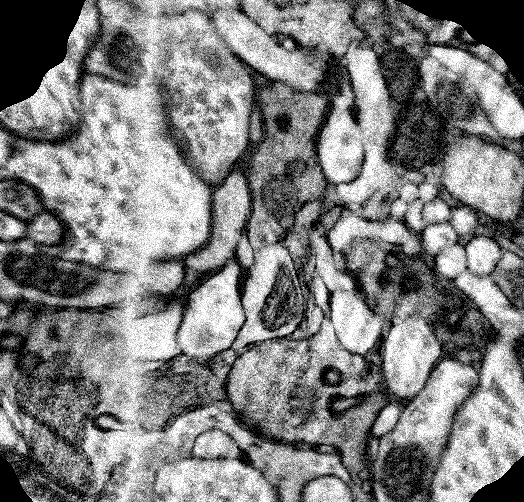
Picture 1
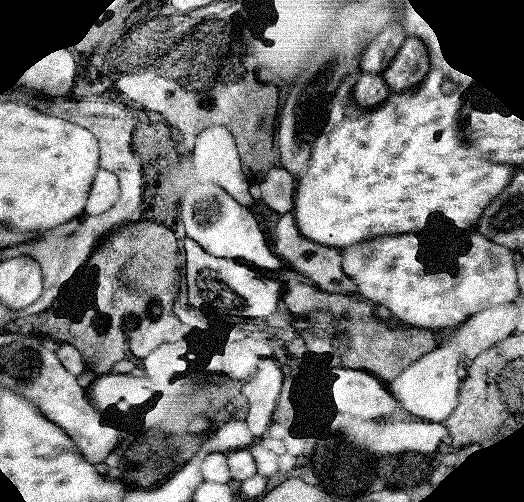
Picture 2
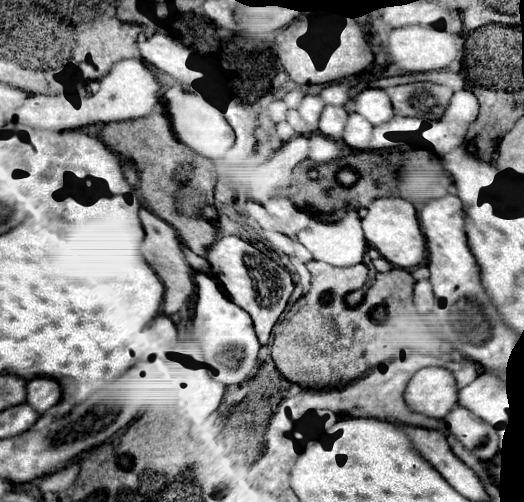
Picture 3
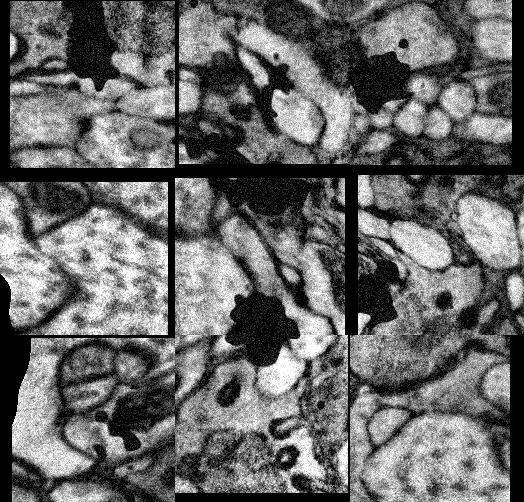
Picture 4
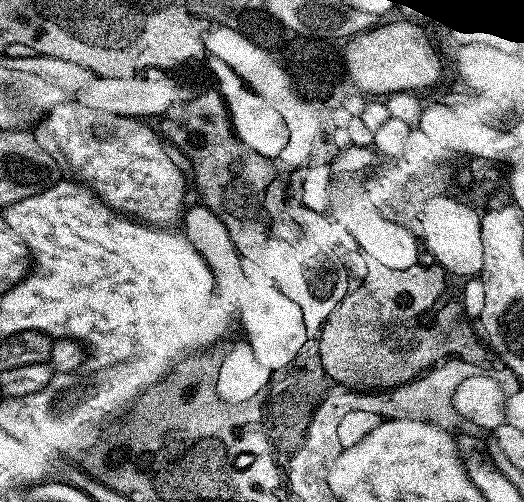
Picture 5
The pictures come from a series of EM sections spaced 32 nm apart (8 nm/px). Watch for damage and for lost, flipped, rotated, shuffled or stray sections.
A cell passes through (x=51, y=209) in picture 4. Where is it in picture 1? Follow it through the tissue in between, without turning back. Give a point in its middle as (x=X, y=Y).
(x=125, y=52)

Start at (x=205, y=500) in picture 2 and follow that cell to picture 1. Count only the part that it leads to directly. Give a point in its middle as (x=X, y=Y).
(x=483, y=253)

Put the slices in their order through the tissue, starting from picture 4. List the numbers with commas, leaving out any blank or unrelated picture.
4, 5, 1, 3, 2

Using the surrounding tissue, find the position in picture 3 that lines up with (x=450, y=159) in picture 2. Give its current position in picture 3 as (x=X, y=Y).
(x=8, y=294)

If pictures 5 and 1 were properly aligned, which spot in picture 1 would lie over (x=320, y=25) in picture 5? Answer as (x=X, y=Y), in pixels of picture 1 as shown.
(x=450, y=108)

